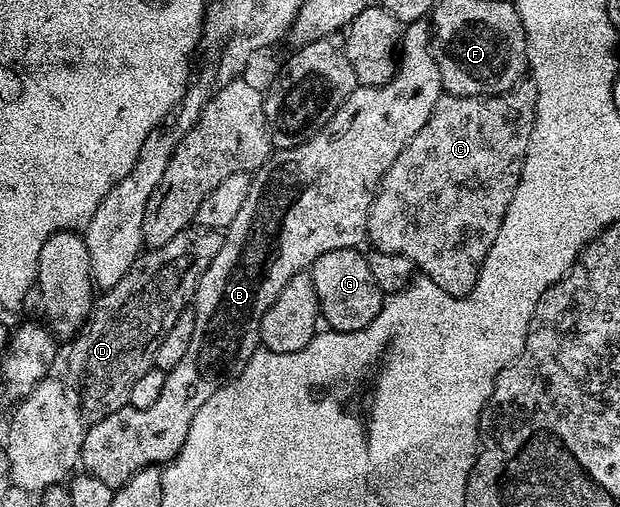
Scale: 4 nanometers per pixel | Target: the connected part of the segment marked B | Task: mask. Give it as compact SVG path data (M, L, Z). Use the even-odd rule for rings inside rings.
M421 19L402 33L401 55L393 79L376 88L355 88L353 94L341 102L337 114L333 114L333 118L329 118L326 126L313 134L313 138L301 146L272 151L270 158L255 169L245 206L241 206L237 218L233 218L233 222L225 229L224 236L227 237L223 245L214 249L209 270L205 270L199 279L193 301L193 342L189 342L185 358L181 358L181 362L177 362L177 366L167 373L165 390L161 390L161 398L157 398L153 406L122 408L94 421L84 431L79 459L90 475L101 478L105 486L116 489L129 482L133 474L152 466L166 465L175 459L181 446L185 446L193 414L197 414L197 410L201 410L201 406L205 406L205 402L217 394L222 384L229 383L260 347L259 323L265 310L273 306L277 294L285 290L285 282L289 282L289 278L298 272L308 271L312 262L321 258L321 254L329 254L329 250L359 248L367 240L367 219L379 183L383 181L389 166L393 166L393 158L397 158L413 134L417 134L417 130L429 122L442 95L441 74L431 53L431 25L426 19Z

